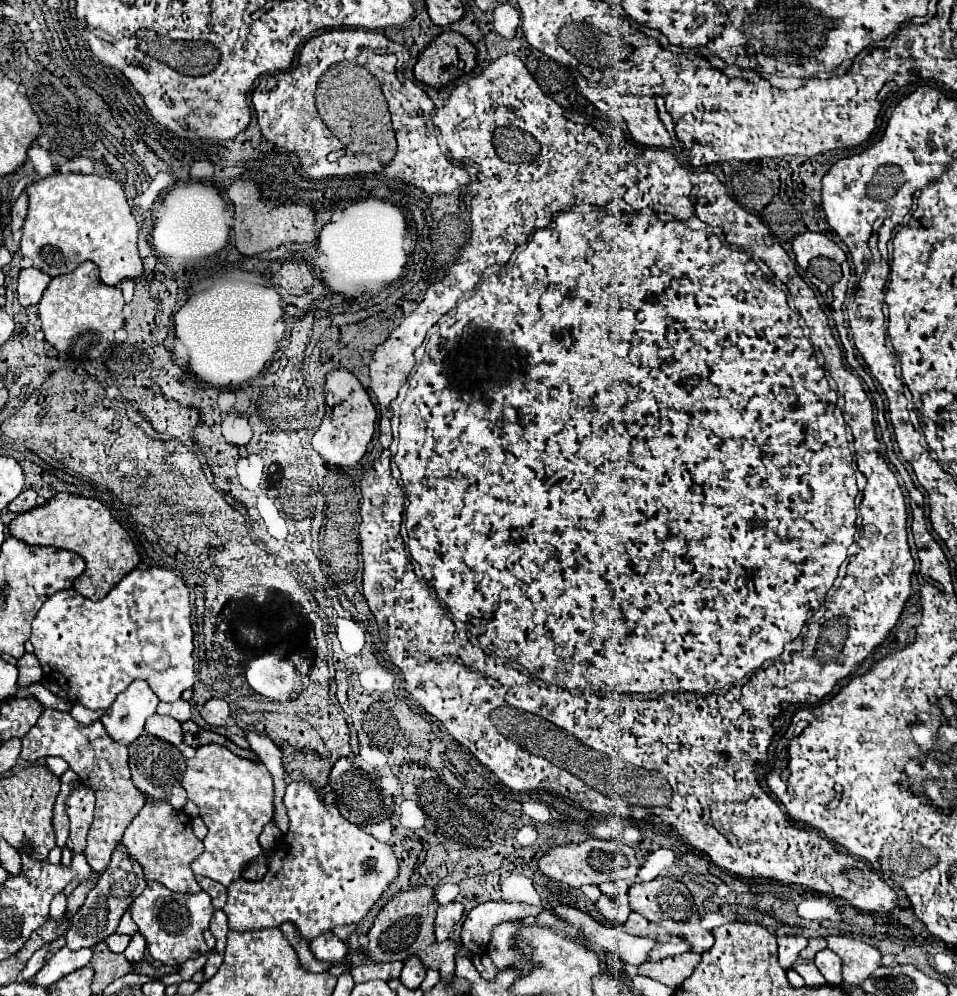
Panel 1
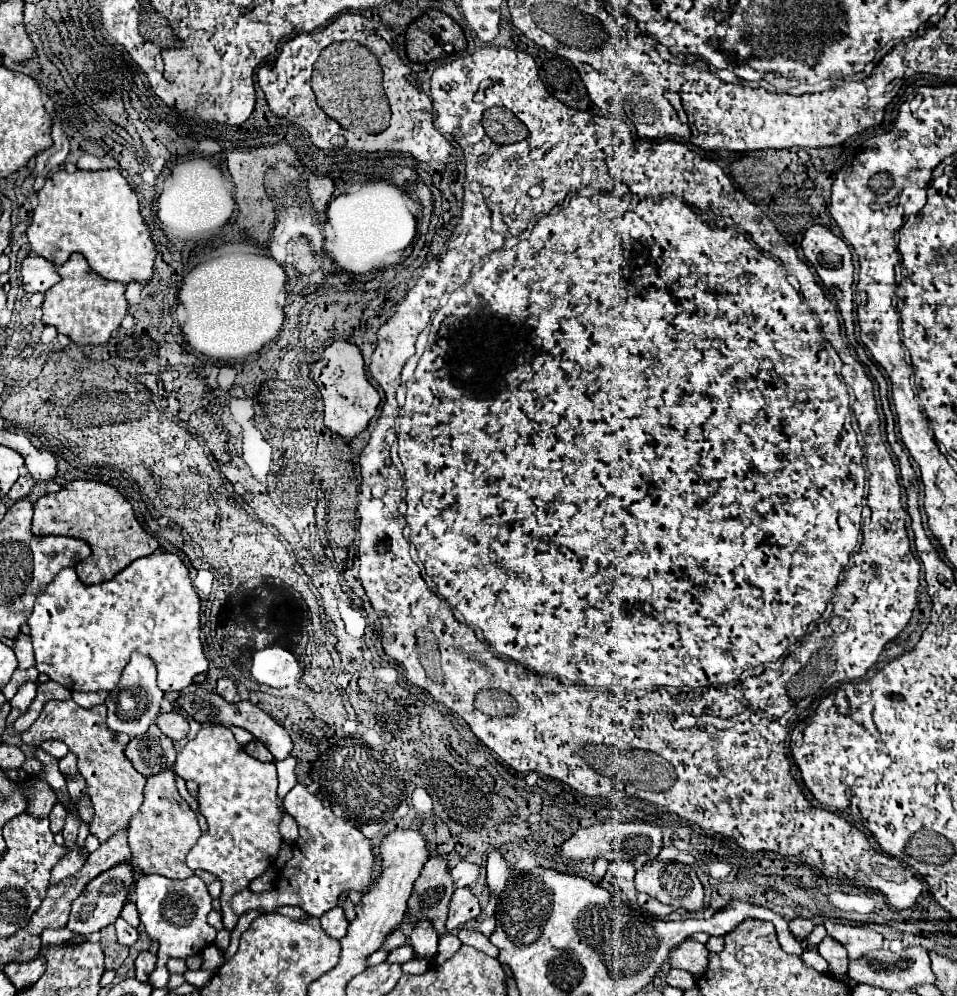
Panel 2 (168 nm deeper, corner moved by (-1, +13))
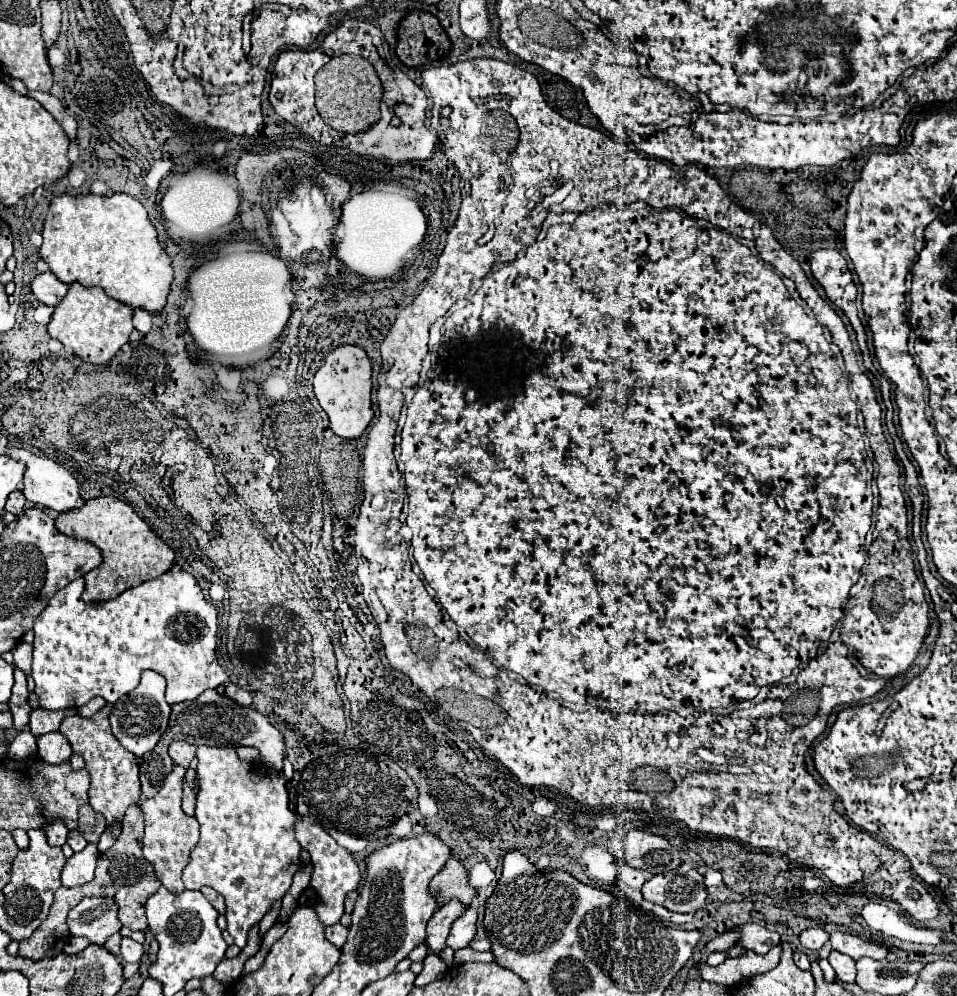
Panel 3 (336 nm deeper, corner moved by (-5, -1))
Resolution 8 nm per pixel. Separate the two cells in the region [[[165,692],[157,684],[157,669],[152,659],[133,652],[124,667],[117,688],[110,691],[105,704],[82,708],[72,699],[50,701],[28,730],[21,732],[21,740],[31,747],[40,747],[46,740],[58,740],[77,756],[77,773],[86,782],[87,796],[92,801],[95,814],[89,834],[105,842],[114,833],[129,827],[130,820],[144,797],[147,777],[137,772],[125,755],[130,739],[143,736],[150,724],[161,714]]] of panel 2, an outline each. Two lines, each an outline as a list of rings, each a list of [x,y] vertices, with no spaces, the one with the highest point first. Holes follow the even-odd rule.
[[[133,652],[130,662],[124,667],[117,688],[110,691],[105,700],[107,725],[114,732],[123,733],[131,738],[143,736],[150,724],[155,723],[161,714],[165,692],[157,684],[157,669],[152,659],[144,654]]]
[[[72,699],[50,701],[34,724],[21,732],[21,740],[31,747],[40,747],[46,740],[58,740],[76,754],[77,773],[86,782],[87,796],[95,810],[89,834],[96,836],[99,842],[105,842],[114,833],[129,827],[132,816],[142,806],[147,777],[137,772],[125,755],[130,736],[108,728],[105,704],[86,709],[78,706]]]

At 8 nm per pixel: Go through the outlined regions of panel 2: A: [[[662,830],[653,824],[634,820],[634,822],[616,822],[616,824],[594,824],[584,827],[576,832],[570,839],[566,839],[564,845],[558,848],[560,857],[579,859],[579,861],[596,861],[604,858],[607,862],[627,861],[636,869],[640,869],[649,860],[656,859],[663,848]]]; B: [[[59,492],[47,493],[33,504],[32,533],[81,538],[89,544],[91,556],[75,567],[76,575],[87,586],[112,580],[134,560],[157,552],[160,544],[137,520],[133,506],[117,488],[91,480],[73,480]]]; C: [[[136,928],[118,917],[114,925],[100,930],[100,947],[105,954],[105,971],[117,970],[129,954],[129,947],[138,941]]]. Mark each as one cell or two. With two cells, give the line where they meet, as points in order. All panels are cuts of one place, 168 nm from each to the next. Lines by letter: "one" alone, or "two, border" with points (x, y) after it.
A: one
B: one
C: two, border (114, 925), (117, 940), (122, 945), (128, 947)

